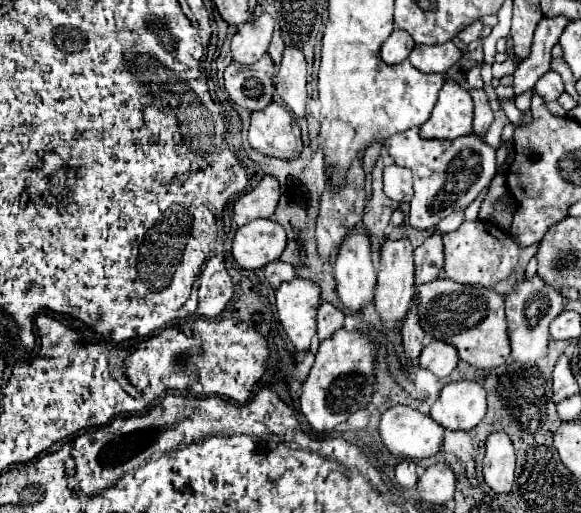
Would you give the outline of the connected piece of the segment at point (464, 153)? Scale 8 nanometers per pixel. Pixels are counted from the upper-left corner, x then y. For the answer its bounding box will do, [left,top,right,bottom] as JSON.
[384,128,496,230]

